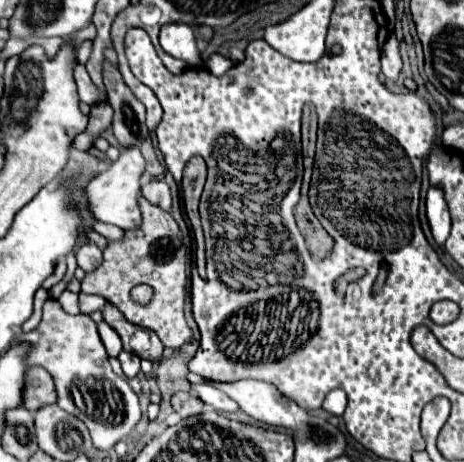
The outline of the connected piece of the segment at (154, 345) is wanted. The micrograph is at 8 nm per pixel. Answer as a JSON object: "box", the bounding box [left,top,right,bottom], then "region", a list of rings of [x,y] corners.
{"box":[138,331,164,361],"region":[[[150,331],[150,349],[148,351],[142,351],[138,353],[142,359],[148,359],[148,361],[160,361],[162,355],[164,355],[164,347],[158,339],[158,335],[154,331]]]}

